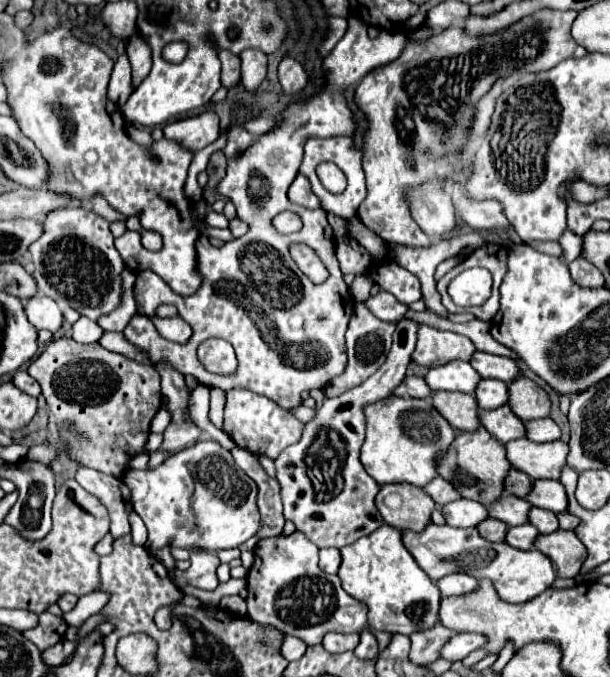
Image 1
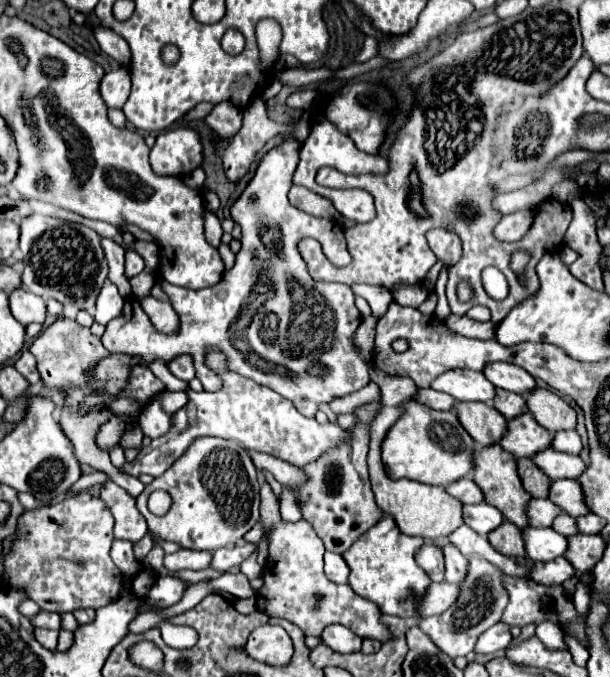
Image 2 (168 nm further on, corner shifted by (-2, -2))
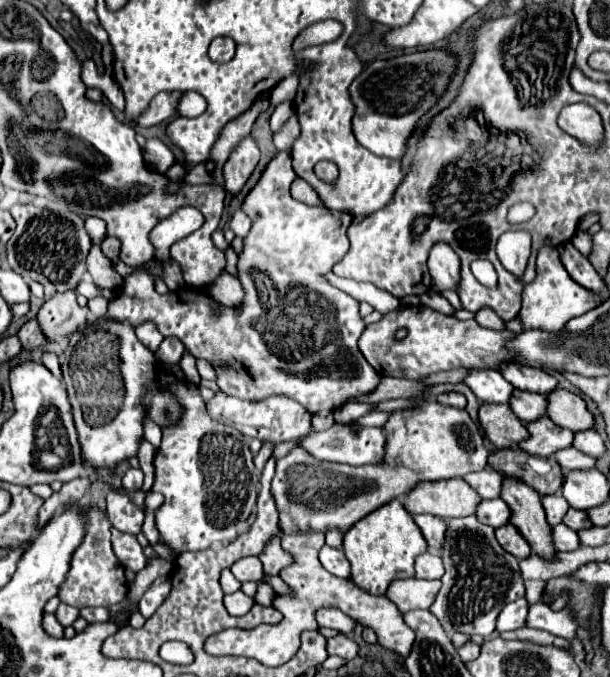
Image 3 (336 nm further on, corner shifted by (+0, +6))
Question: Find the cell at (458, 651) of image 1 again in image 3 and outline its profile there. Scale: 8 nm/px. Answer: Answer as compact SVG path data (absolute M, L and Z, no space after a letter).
M522 596L522 600L514 600L502 608L496 630L506 632L506 630L522 628L526 624L526 616L528 616L528 600Z

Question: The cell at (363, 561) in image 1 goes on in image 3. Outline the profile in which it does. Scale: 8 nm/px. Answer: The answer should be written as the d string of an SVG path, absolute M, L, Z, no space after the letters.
M396 498L358 520L344 534L342 550L350 562L352 582L370 594L382 594L392 580L414 576L414 558L426 552L426 540L420 528L414 524L412 514Z

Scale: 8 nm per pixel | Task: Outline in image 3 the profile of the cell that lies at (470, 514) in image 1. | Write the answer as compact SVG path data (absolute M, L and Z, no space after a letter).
M496 498L496 500L482 500L478 510L476 510L476 516L478 520L482 520L482 524L488 524L492 528L500 528L504 524L510 522L510 508L508 504L504 504L504 500Z

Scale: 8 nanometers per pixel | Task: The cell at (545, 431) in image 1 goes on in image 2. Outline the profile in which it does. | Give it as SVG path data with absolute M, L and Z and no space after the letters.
M574 430L554 432L552 434L552 448L560 450L560 452L568 452L568 454L578 454L582 448L582 442Z

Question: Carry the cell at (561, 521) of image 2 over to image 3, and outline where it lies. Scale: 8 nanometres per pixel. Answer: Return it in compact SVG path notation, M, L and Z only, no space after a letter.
M570 508L570 510L568 510L568 514L564 516L564 524L566 524L566 526L570 526L572 530L584 530L584 528L590 528L588 512Z

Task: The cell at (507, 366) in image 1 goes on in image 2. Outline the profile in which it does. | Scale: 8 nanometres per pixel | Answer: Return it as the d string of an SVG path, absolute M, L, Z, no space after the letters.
M492 362L486 364L486 368L482 370L484 376L502 390L508 392L516 392L516 394L528 394L530 390L534 390L536 382L534 378L520 366L516 364L504 364L504 362Z

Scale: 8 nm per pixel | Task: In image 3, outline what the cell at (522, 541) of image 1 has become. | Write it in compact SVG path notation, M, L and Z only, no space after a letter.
M558 524L552 528L554 532L554 546L558 552L572 552L580 548L580 538L578 532L574 532L572 528L568 528L566 524Z

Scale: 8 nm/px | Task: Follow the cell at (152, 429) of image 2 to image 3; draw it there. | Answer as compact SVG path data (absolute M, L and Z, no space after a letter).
M174 384L172 392L186 410L178 424L162 430L162 444L156 450L154 458L156 480L152 490L164 496L164 504L156 512L156 528L160 532L160 542L174 554L180 554L186 550L206 550L212 542L232 542L238 536L238 522L244 522L256 504L258 474L252 464L246 436L242 436L242 432L232 426L218 424L206 412L206 402L198 392L198 384Z

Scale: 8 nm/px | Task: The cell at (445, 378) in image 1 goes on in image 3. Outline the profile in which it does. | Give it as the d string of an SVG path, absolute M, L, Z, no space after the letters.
M476 370L464 382L482 402L488 404L504 404L514 392L514 386L506 382L498 370Z

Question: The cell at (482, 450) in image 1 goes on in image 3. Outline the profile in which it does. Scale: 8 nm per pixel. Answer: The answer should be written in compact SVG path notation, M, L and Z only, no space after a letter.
M506 476L502 500L506 500L512 510L510 522L526 538L532 552L542 558L554 558L558 552L552 542L552 526L546 520L538 492L528 488L524 482Z

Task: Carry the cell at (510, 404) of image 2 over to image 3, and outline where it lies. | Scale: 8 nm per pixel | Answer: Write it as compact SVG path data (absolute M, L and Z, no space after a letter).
M514 390L512 398L510 398L510 406L522 422L534 422L534 420L546 416L548 396L524 392L524 390Z

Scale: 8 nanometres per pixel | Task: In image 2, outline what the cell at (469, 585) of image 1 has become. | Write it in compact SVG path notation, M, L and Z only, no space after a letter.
M442 542L444 558L446 558L446 582L448 584L462 584L464 576L468 574L468 558L458 552L458 548L450 542Z

